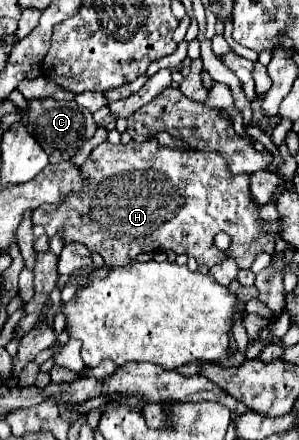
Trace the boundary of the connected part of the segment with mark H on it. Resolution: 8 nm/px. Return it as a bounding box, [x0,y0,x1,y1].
[31,140,275,268]

